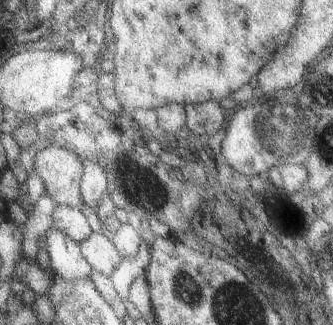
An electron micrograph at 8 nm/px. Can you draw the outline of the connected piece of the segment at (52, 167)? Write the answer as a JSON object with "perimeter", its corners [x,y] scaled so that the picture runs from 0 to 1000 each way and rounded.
{"perimeter":[[[156,443],[117,446],[99,483],[99,520],[126,551],[132,600],[165,628],[240,640],[237,551],[246,498],[204,458]]]}

